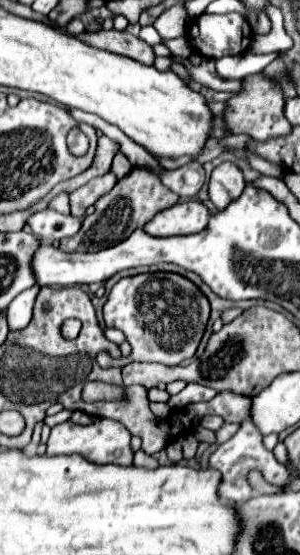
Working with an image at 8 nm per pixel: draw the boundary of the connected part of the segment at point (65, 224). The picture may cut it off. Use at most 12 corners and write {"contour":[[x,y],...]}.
{"contour":[[50,208],[26,224],[44,244],[74,236],[82,222]]}

